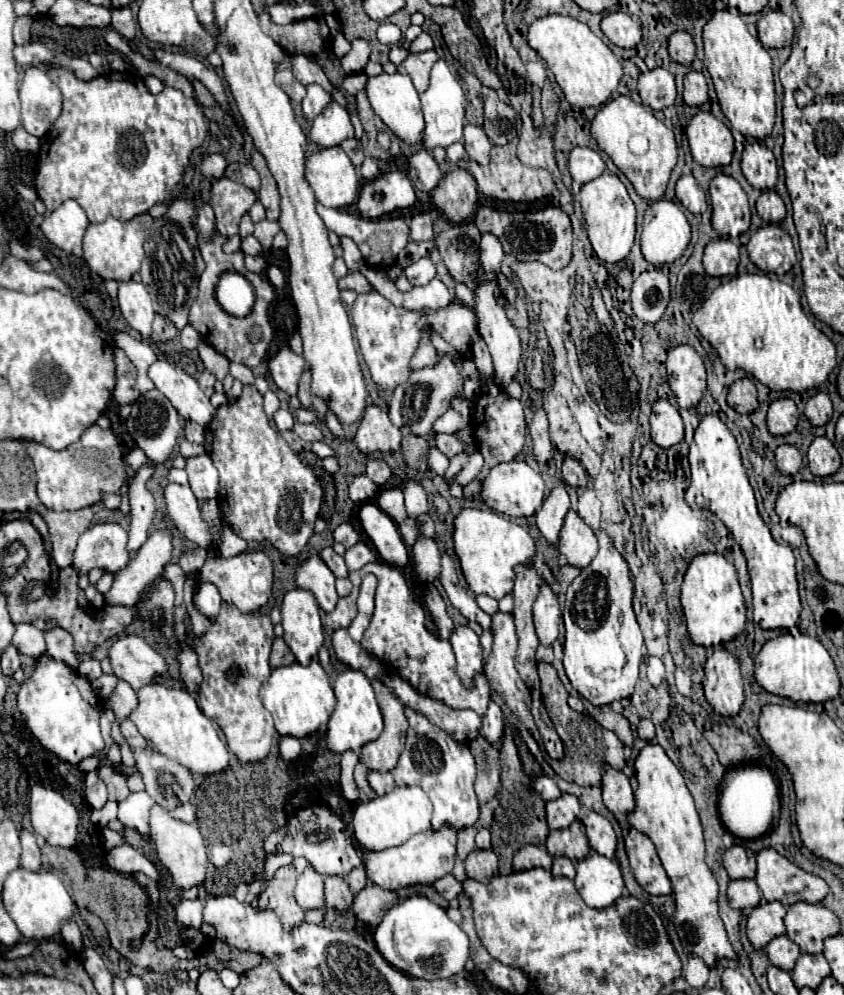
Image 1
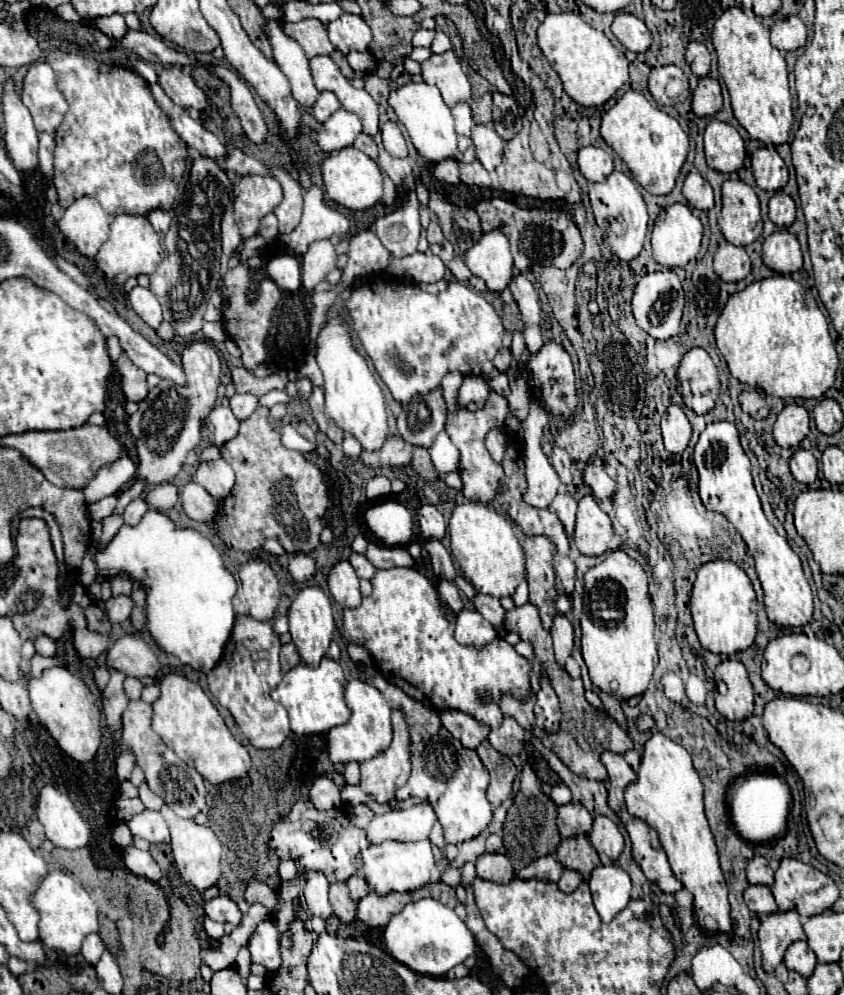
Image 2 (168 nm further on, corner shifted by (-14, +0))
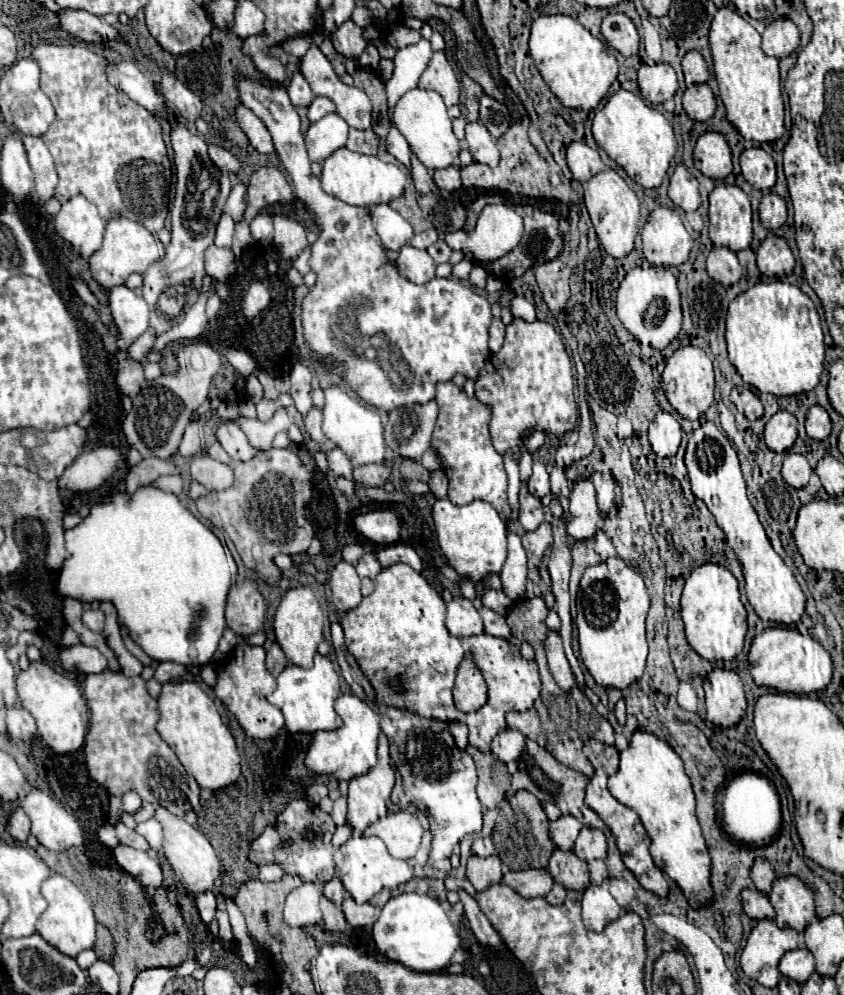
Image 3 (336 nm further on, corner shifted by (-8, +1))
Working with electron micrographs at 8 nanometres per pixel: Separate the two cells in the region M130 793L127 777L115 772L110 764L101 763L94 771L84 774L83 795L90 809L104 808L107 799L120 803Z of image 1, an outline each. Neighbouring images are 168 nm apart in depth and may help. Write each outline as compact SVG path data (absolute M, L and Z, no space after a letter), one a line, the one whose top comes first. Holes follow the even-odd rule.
M101 763L97 767L97 773L102 781L104 781L109 800L120 803L130 795L131 791L127 785L127 777L115 772L114 767L111 767L110 764Z
M97 769L84 774L83 795L88 808L100 810L104 808L108 795L104 781L98 776Z

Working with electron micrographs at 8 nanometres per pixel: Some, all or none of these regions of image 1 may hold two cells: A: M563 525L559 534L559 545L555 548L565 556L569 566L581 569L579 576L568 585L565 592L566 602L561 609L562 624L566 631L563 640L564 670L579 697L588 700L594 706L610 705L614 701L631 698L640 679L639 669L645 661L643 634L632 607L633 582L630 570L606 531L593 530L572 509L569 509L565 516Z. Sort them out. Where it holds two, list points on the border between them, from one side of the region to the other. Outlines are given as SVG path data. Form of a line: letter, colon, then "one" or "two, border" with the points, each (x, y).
A: two, border (594, 530), (598, 543), (597, 552), (586, 567), (580, 568)

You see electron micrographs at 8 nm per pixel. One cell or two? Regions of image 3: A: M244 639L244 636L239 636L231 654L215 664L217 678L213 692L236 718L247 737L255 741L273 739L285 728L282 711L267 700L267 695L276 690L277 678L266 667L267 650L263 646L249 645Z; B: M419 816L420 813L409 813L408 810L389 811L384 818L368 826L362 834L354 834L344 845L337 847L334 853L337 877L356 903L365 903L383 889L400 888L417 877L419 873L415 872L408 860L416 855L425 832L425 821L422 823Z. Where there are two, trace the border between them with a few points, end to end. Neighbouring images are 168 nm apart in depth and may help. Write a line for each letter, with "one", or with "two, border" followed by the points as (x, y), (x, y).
A: one
B: two, border (360, 835), (373, 835), (377, 837), (396, 858), (407, 860)

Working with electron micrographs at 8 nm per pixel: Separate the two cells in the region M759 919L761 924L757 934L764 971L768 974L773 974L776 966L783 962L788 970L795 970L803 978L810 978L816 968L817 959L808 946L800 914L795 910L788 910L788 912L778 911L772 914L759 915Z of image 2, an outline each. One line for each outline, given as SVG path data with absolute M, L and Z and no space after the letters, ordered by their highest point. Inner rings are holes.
M795 910L788 912L773 912L759 915L760 943L762 968L768 974L773 974L776 966L783 962L786 950L796 941L807 941L803 929L803 921Z
M796 941L786 950L783 963L788 970L795 970L803 978L810 978L817 965L814 952L807 941Z

